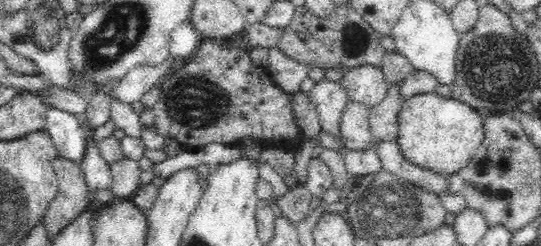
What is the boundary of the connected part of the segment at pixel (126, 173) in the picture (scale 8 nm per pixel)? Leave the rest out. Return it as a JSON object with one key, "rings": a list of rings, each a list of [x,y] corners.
{"rings":[[[124,156],[121,160],[113,160],[110,163],[113,182],[110,189],[115,198],[133,198],[135,191],[141,183],[141,169],[137,160]]]}

